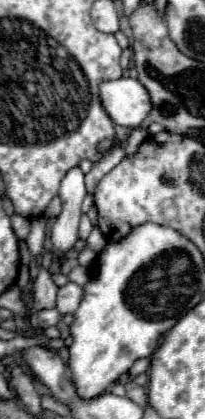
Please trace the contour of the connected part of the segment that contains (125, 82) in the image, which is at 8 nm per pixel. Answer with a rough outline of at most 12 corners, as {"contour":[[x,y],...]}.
{"contour":[[138,79],[100,85],[106,113],[136,129],[150,115],[150,95]]}

